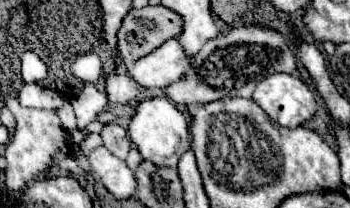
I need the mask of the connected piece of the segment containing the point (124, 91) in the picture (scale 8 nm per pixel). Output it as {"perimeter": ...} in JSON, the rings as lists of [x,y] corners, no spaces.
{"perimeter":[[[119,64],[115,74],[107,76],[105,78],[105,88],[107,88],[107,98],[111,102],[117,102],[117,104],[127,104],[127,102],[133,102],[139,88],[137,84],[129,78],[127,74],[127,66],[125,64]]]}

